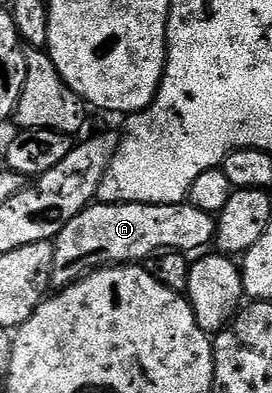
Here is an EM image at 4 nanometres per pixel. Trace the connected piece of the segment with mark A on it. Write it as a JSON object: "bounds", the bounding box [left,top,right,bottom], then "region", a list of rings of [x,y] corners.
{"bounds":[49,201,216,289],"region":[[[97,201],[83,208],[57,234],[53,243],[53,269],[49,281],[54,288],[60,289],[103,267],[137,265],[162,253],[200,252],[205,249],[200,247],[208,243],[210,246],[216,235],[216,218],[203,209],[195,209],[188,201],[171,205]]]}

